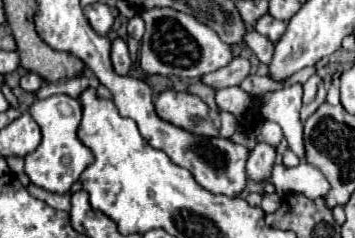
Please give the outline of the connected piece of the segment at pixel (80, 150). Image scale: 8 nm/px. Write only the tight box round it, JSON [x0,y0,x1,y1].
[24,94,94,194]

